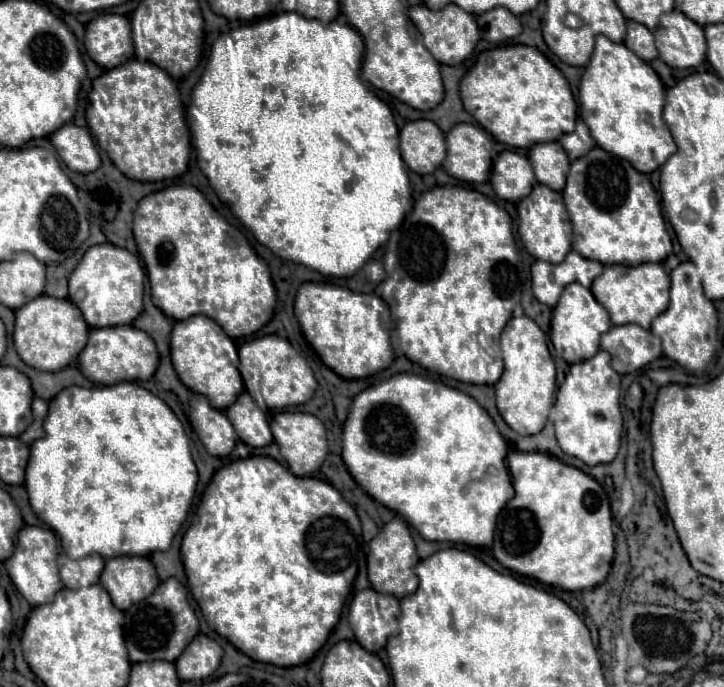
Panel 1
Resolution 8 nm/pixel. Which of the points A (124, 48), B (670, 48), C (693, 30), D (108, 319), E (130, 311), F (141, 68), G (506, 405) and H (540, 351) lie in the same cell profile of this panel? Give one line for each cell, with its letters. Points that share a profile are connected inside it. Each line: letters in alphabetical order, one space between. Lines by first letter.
A
B C
D E
F
G H

